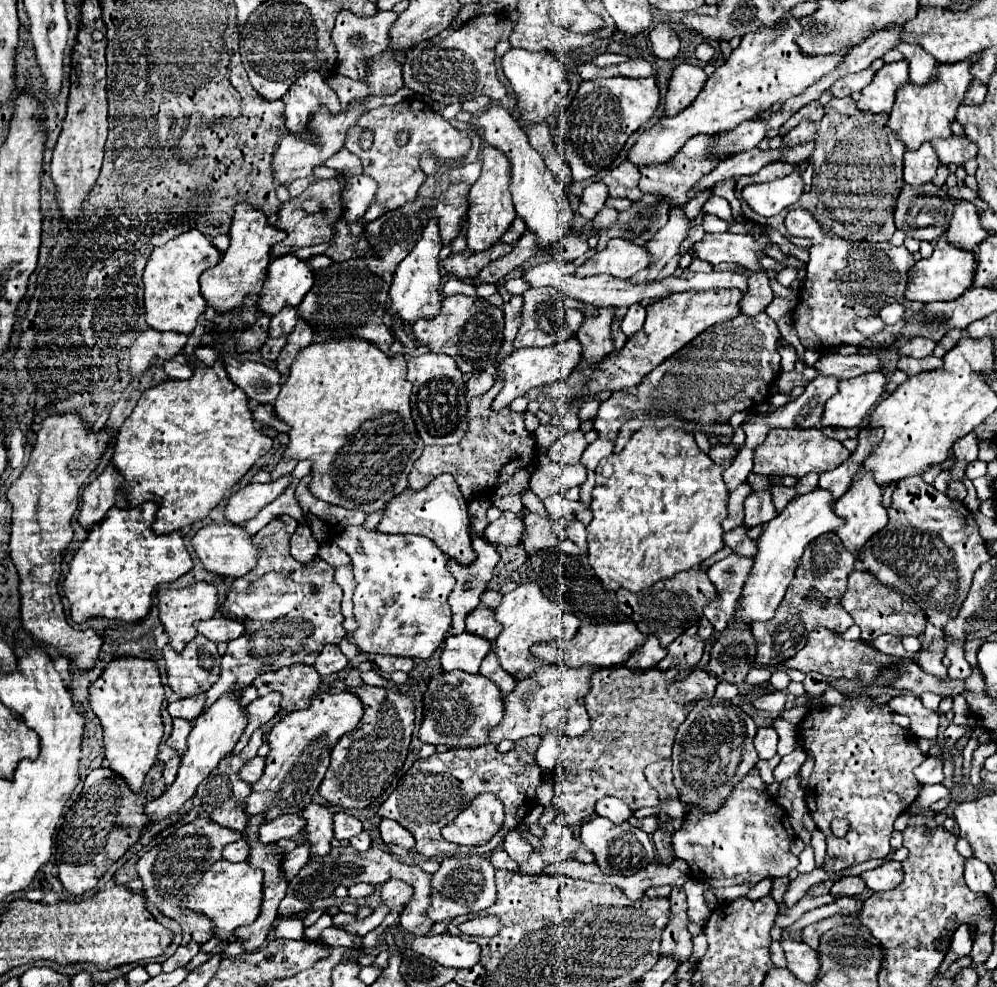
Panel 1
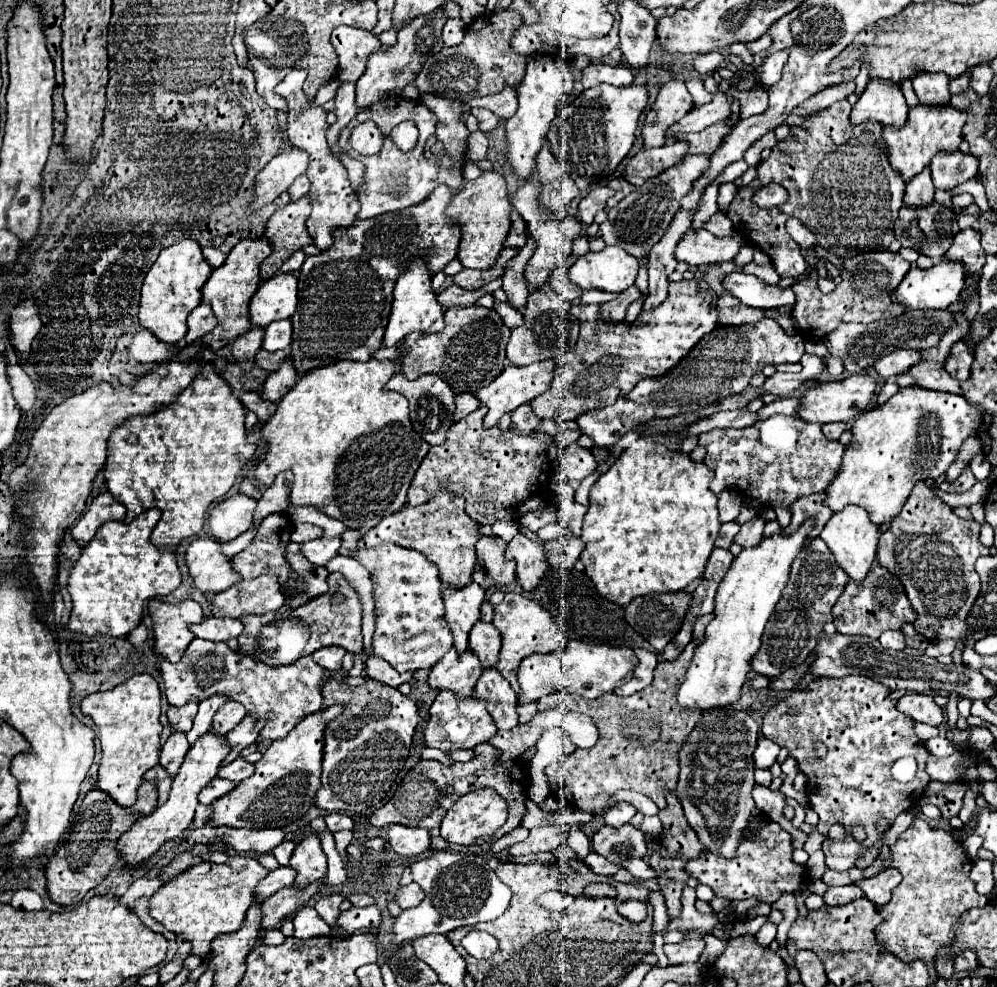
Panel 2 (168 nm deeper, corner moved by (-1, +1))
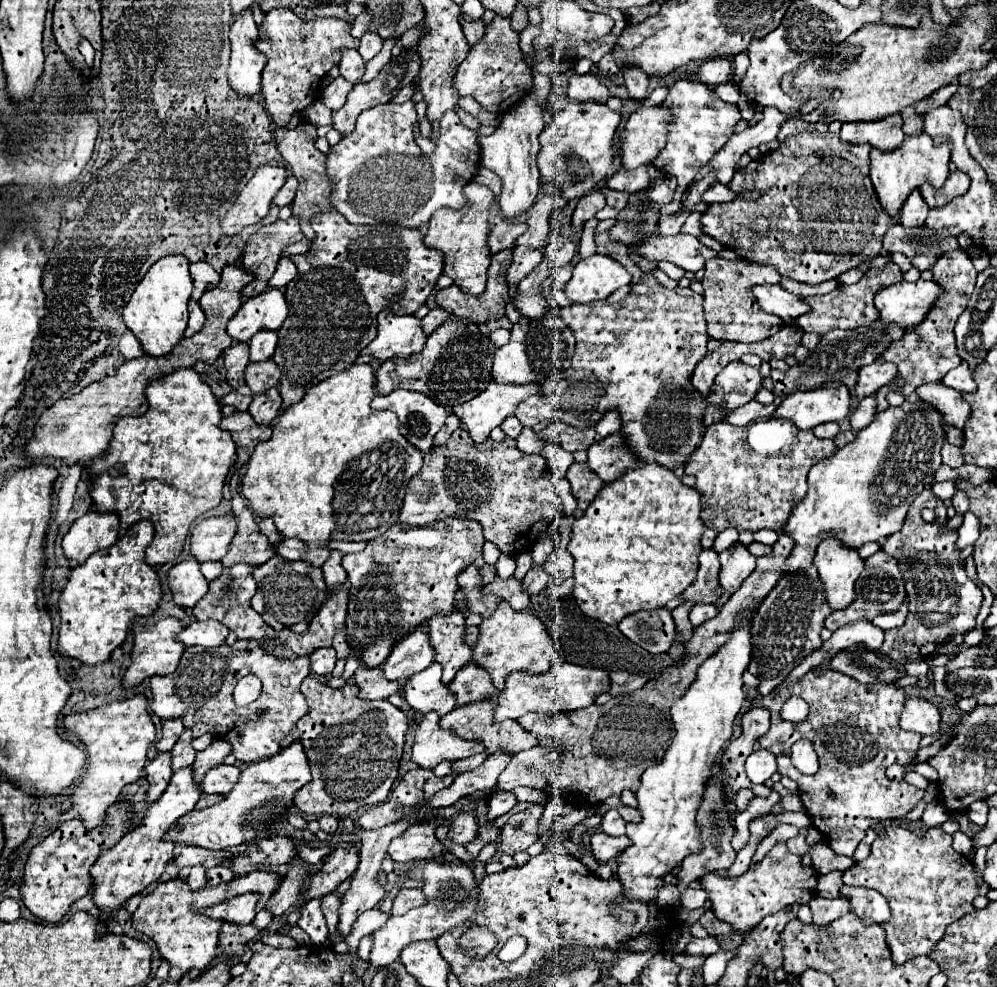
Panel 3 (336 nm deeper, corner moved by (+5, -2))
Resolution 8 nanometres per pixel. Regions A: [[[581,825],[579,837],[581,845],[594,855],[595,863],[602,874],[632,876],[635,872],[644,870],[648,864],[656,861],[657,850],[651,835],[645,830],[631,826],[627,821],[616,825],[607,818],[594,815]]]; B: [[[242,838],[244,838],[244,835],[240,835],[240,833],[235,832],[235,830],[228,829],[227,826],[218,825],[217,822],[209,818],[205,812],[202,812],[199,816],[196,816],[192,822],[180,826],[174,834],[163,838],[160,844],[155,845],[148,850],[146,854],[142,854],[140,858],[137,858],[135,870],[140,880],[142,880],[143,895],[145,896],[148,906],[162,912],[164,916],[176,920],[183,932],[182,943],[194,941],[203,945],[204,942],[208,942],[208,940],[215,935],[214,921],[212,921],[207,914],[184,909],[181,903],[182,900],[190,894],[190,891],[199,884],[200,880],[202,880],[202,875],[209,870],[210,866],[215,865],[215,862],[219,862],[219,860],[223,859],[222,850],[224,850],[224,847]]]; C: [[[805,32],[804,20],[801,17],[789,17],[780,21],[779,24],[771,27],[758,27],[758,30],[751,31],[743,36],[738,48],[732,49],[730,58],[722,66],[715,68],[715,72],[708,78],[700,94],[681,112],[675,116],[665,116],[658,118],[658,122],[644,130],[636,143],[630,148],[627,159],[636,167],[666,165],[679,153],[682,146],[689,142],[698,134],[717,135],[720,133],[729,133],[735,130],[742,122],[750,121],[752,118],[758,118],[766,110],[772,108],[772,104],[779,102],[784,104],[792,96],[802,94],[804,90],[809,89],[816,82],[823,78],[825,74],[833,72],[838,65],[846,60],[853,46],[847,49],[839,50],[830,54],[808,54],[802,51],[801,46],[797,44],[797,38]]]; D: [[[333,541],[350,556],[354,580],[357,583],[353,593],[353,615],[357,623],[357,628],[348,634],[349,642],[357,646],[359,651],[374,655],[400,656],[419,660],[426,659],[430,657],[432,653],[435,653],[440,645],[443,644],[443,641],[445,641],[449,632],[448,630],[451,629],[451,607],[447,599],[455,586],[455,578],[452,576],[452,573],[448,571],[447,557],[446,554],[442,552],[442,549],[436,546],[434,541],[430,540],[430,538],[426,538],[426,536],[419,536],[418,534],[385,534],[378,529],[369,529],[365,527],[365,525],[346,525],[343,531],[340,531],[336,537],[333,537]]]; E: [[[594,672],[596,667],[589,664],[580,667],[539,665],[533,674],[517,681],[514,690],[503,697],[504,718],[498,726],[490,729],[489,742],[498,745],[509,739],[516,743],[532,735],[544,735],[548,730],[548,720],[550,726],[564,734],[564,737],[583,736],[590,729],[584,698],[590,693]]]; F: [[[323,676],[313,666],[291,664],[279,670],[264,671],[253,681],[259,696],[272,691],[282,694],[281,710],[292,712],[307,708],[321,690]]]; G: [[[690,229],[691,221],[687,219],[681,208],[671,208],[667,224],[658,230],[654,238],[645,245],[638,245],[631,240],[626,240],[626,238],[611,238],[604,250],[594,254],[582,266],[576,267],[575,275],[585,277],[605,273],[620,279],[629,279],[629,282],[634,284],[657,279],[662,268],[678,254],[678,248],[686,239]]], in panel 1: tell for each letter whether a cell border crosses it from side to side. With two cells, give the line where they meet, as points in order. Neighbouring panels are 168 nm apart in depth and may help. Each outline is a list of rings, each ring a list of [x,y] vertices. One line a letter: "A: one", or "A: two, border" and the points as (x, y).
A: one
B: one
C: one
D: one
E: one
F: one
G: two, border (645, 245), (644, 247), (651, 255), (651, 259), (647, 266), (640, 269), (629, 279)

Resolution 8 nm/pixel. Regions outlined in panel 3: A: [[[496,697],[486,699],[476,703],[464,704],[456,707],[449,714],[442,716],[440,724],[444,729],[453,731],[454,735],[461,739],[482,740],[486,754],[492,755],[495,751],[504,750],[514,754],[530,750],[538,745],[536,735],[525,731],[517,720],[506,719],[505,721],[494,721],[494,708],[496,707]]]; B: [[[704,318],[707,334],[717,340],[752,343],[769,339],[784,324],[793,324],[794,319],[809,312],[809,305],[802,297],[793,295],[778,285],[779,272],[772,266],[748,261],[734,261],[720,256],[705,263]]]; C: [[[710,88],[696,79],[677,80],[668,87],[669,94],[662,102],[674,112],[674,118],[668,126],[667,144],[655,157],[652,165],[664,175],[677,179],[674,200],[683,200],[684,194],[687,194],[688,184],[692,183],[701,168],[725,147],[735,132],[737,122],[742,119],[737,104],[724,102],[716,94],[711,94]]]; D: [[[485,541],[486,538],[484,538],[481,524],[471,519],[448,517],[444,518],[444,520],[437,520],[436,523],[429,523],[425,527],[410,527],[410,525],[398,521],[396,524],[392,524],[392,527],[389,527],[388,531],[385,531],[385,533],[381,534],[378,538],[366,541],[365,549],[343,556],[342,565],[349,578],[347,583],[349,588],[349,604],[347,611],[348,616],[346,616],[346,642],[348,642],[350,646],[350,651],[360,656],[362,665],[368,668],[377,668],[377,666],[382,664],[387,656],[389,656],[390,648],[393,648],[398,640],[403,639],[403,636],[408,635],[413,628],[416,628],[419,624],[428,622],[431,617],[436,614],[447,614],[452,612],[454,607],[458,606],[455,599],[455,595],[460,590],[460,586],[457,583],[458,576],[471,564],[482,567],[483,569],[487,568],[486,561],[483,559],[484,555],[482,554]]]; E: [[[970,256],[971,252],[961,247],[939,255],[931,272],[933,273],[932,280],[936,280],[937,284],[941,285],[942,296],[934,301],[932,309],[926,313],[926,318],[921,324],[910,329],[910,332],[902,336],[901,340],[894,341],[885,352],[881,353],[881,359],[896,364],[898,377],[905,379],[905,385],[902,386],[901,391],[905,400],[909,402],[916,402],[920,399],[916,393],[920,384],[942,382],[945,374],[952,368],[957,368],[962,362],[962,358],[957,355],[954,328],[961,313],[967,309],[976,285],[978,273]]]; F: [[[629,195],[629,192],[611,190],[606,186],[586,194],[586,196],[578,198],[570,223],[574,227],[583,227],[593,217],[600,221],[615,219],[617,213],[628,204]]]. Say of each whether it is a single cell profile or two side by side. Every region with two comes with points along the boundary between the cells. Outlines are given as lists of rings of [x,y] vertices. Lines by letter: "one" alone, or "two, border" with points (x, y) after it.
A: one
B: two, border (777, 284), (754, 284), (749, 291), (760, 307), (769, 313), (773, 313), (785, 323)
C: one
D: one
E: one
F: two, border (598, 190), (604, 196), (605, 202), (596, 216)

